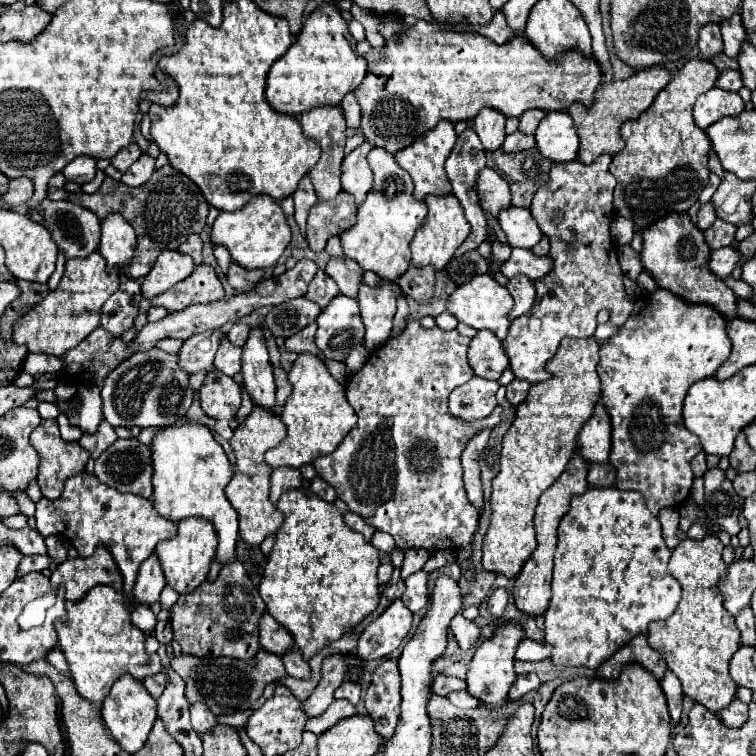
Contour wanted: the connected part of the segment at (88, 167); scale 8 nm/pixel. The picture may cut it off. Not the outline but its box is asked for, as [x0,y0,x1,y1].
[62,157,96,183]

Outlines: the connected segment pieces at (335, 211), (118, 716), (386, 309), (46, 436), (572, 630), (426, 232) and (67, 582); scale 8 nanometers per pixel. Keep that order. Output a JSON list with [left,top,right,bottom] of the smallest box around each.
[[308,191,356,251],[102,675,156,755],[358,283,400,351],[30,421,90,499],[544,487,680,669],[410,195,470,271],[50,547,122,603]]

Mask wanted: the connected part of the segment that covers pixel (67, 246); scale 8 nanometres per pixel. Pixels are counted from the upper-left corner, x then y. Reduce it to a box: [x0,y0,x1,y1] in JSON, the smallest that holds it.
[38,199,100,259]

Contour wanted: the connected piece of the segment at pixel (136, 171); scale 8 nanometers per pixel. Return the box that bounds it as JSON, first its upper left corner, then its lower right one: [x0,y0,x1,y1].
[122,153,154,187]

